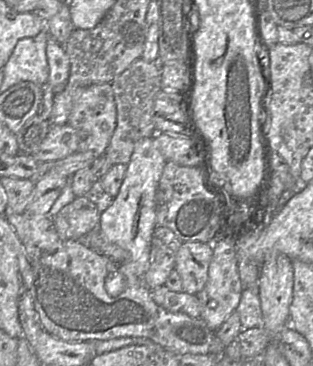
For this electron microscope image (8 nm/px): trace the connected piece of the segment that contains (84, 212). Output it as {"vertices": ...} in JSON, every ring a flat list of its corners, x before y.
{"vertices":[[76,197,52,217,62,240,83,238,100,222,101,212,87,197]]}

